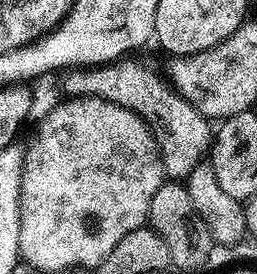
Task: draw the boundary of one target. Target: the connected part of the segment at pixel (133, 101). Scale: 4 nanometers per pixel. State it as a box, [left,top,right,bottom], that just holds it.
[61,58,212,178]

